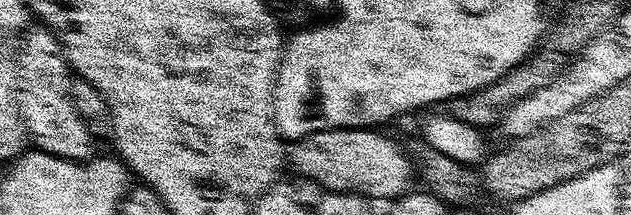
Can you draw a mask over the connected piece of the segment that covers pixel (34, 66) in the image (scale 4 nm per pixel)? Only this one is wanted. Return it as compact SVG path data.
M47 29L29 30L23 36L16 68L16 106L24 121L25 132L39 150L59 159L84 161L93 154L93 136L79 119L69 91L70 68L55 35Z

